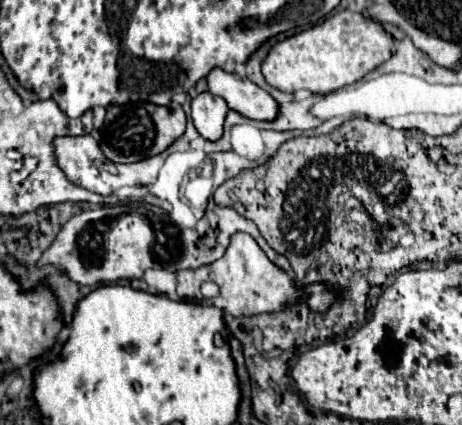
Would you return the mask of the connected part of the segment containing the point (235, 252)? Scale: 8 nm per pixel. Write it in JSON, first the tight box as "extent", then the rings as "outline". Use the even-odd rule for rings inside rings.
{"extent":[177,232,303,316],"outline":[[[237,232],[233,234],[233,240],[221,260],[209,266],[201,266],[197,270],[177,272],[177,294],[195,298],[197,302],[213,304],[215,308],[223,310],[223,314],[253,316],[261,312],[283,310],[287,304],[295,302],[303,292],[293,286],[293,280],[287,272],[279,270],[275,264],[269,262],[265,252],[257,246],[257,242],[249,234]],[[205,282],[215,282],[219,286],[219,296],[215,298],[201,296],[201,284]]]}

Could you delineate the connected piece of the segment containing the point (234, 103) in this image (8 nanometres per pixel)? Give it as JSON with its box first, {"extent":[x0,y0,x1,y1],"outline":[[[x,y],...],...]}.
{"extent":[207,68,279,120],"outline":[[[215,68],[207,76],[207,84],[211,94],[221,96],[227,106],[251,120],[277,120],[279,104],[277,100],[253,84],[249,78],[239,76],[237,72],[225,72]]]}

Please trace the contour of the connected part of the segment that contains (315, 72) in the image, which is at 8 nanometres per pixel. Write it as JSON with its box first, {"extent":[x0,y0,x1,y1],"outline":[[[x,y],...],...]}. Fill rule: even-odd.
{"extent":[263,10,395,94],"outline":[[[341,10],[309,30],[291,36],[273,46],[263,62],[265,80],[281,92],[309,90],[313,94],[331,94],[343,86],[359,82],[371,70],[393,56],[395,38],[385,26],[361,12]]]}

